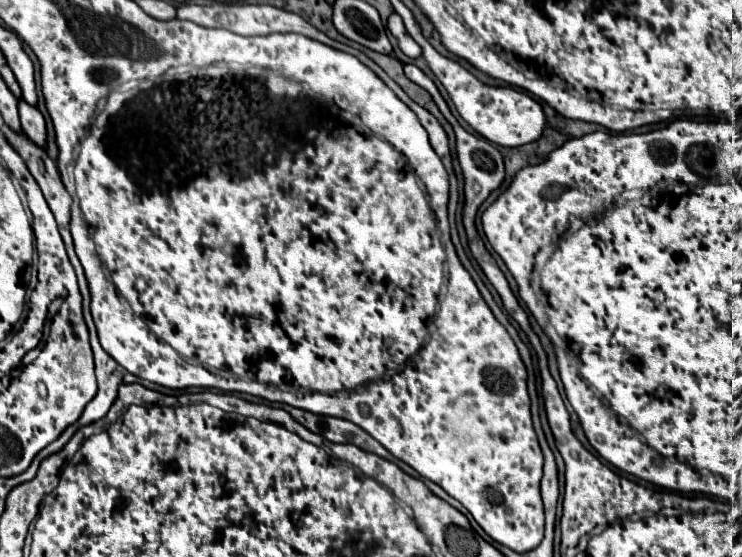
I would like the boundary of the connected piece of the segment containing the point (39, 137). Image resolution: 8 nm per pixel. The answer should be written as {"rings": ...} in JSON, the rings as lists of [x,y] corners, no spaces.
{"rings":[[[20,100],[20,120],[24,134],[36,144],[46,150],[46,122],[44,116],[34,108],[28,106],[24,100]]]}

